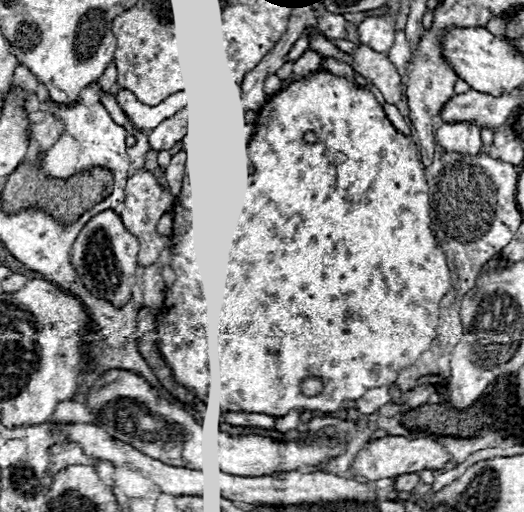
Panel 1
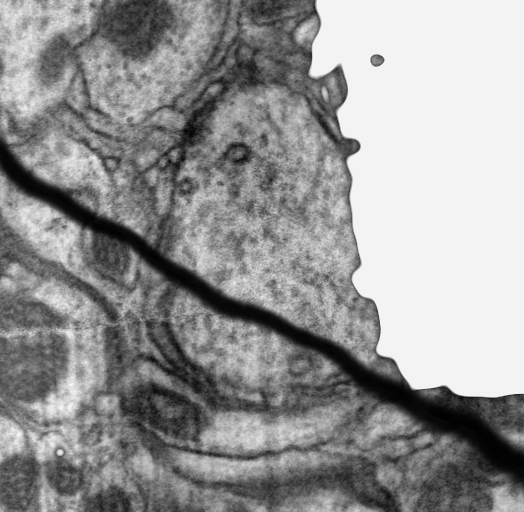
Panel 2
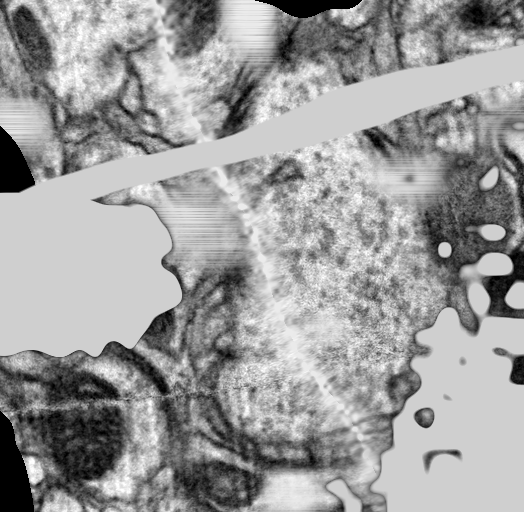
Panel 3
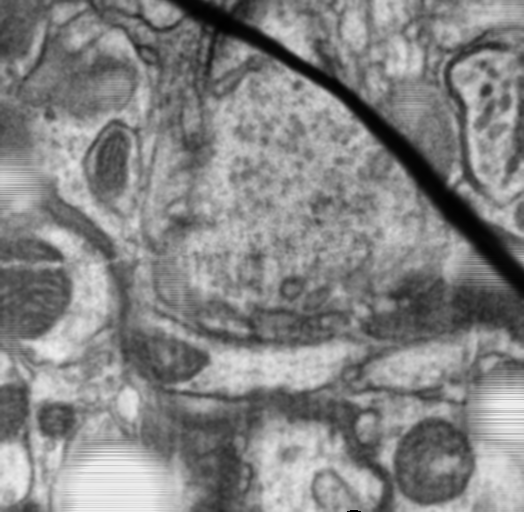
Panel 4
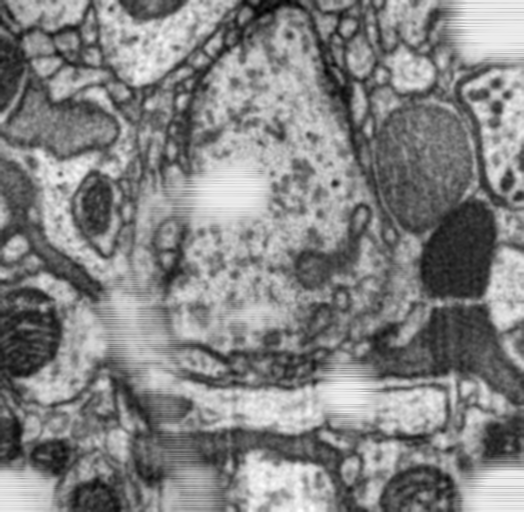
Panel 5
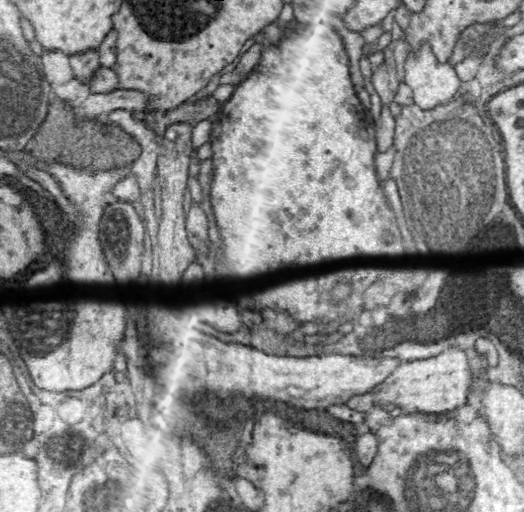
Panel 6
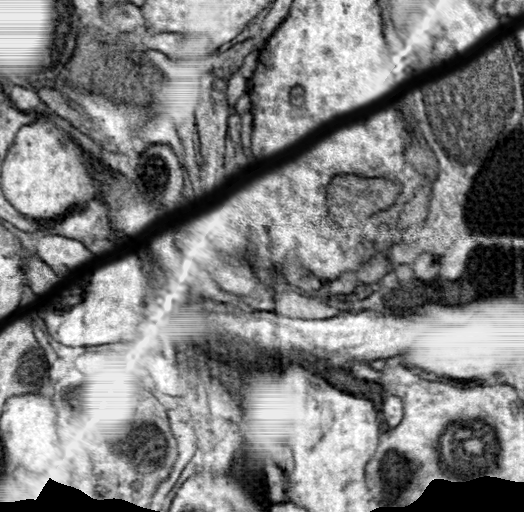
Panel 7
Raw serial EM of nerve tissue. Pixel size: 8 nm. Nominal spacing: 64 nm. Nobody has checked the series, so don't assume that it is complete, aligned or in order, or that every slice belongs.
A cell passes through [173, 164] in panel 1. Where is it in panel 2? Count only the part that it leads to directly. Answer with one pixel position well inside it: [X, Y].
[163, 194]

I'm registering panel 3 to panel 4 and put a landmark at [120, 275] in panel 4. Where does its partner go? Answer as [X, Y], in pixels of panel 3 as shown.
[176, 410]

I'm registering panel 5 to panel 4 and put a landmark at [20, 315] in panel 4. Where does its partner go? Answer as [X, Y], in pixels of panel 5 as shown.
[10, 354]

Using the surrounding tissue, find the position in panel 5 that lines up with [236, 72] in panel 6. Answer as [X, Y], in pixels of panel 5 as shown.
[215, 46]

